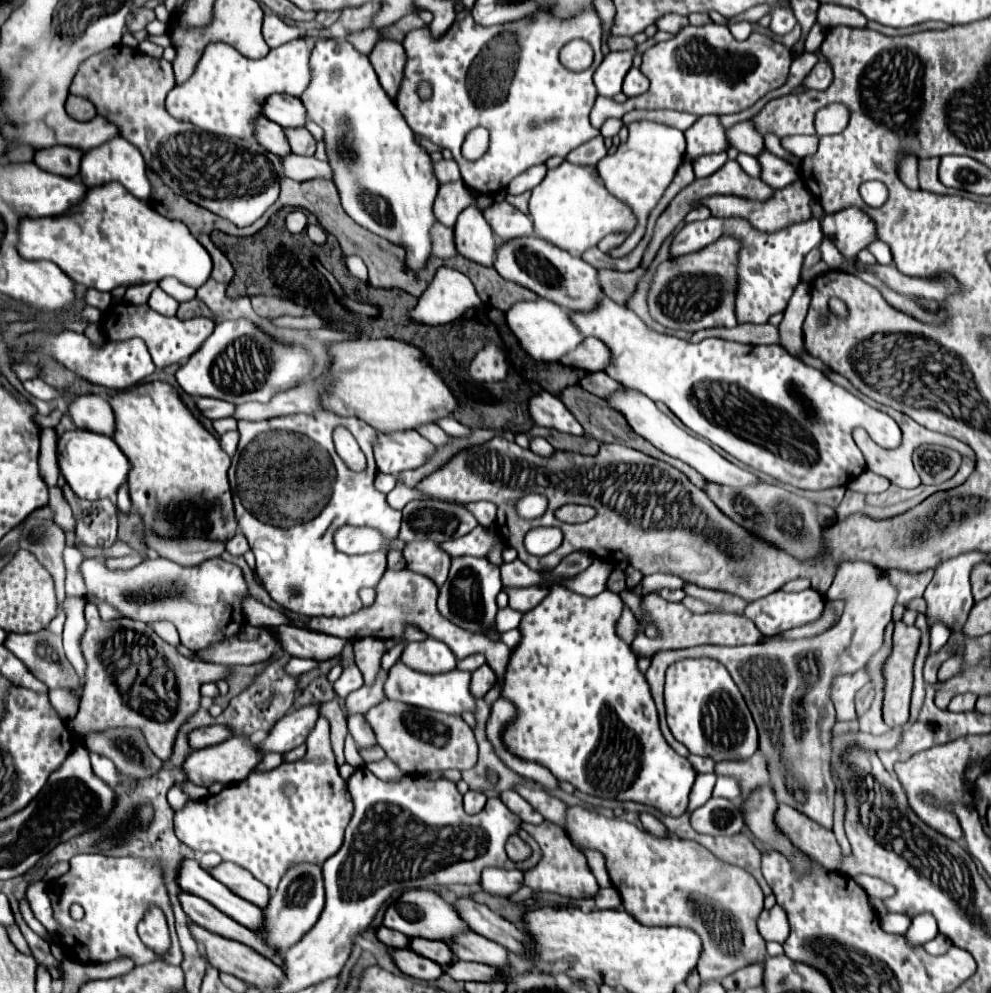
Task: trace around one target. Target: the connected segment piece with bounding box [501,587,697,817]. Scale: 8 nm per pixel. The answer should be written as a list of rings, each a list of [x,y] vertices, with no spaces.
[[[553,587],[551,593],[531,611],[527,611],[523,615],[523,621],[519,625],[521,629],[521,643],[517,645],[517,649],[511,655],[511,667],[507,667],[507,677],[503,677],[503,691],[501,695],[511,699],[515,705],[519,705],[519,719],[515,721],[515,727],[511,727],[511,731],[507,731],[507,735],[503,735],[503,739],[507,739],[507,749],[513,749],[513,755],[519,755],[523,759],[535,759],[537,763],[543,763],[547,769],[551,769],[551,773],[559,779],[559,781],[569,781],[575,789],[589,793],[589,795],[597,795],[597,797],[605,797],[605,799],[617,799],[617,801],[639,801],[645,805],[653,805],[657,807],[661,813],[671,815],[671,817],[679,817],[687,811],[689,805],[689,791],[693,787],[697,771],[693,769],[693,765],[689,763],[689,759],[679,757],[665,741],[665,737],[661,735],[659,729],[659,717],[657,717],[657,709],[649,691],[649,683],[645,679],[645,673],[639,671],[637,667],[637,655],[633,653],[631,645],[627,645],[615,631],[617,621],[621,617],[623,611],[623,601],[617,593],[607,591],[607,593],[599,593],[597,597],[583,597],[577,595],[569,589],[563,587]]]

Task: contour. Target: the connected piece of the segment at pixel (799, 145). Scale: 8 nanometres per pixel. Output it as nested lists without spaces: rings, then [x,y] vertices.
[[[811,135],[811,137],[787,137],[787,139],[781,141],[781,145],[787,151],[795,153],[799,159],[813,155],[817,151],[817,143],[819,143],[817,135]]]

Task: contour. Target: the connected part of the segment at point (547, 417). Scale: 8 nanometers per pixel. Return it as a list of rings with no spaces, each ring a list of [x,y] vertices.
[[[547,391],[529,399],[529,411],[531,411],[531,417],[535,419],[535,425],[553,427],[557,431],[571,433],[571,435],[585,435],[583,427],[573,417],[573,413],[567,411],[565,403],[561,403],[559,397]]]

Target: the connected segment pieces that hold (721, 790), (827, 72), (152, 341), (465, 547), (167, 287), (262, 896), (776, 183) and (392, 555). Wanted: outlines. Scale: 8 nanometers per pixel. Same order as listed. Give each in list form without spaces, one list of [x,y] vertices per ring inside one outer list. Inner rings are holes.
[[[717,775],[717,783],[715,783],[715,789],[713,789],[713,795],[715,797],[727,797],[731,801],[739,801],[741,785],[739,785],[739,781],[735,777]]]
[[[819,61],[813,71],[805,77],[805,87],[807,89],[827,89],[833,81],[833,71],[831,71],[831,65],[827,61]]]
[[[117,303],[111,305],[101,321],[101,327],[105,329],[109,339],[131,339],[131,337],[141,337],[147,347],[149,353],[153,357],[153,363],[163,369],[167,365],[173,363],[185,363],[201,345],[203,341],[213,333],[215,323],[211,319],[205,317],[195,317],[195,319],[187,319],[181,321],[177,317],[165,317],[157,311],[153,311],[149,305],[131,305],[131,303]]]
[[[479,525],[475,531],[459,537],[459,539],[441,543],[441,545],[453,557],[459,557],[459,555],[485,557],[489,553],[489,549],[491,549],[491,543],[495,543],[495,539],[499,539],[499,537],[493,531],[489,531],[489,529]]]
[[[175,277],[161,279],[161,281],[159,281],[159,287],[161,287],[165,293],[169,293],[171,297],[175,297],[179,303],[195,299],[195,293],[197,293],[193,287],[189,287],[189,285],[185,285],[185,283],[181,283],[181,281],[179,281],[179,279],[175,279]]]
[[[221,863],[215,869],[209,871],[217,881],[221,881],[225,887],[229,887],[235,895],[251,901],[253,905],[265,909],[271,893],[269,889],[257,881],[255,877],[251,877],[247,871],[243,871],[243,867],[235,867],[233,863]]]
[[[759,155],[757,159],[763,169],[761,179],[767,185],[771,185],[773,189],[783,189],[783,187],[795,183],[795,179],[799,179],[799,171],[791,163],[783,161],[775,155]]]
[[[393,549],[393,551],[389,551],[389,555],[387,555],[387,561],[389,561],[389,567],[391,567],[391,569],[395,569],[395,571],[401,571],[401,569],[405,569],[405,567],[407,567],[407,563],[405,563],[405,557],[403,557],[403,553],[401,553],[399,549]]]

